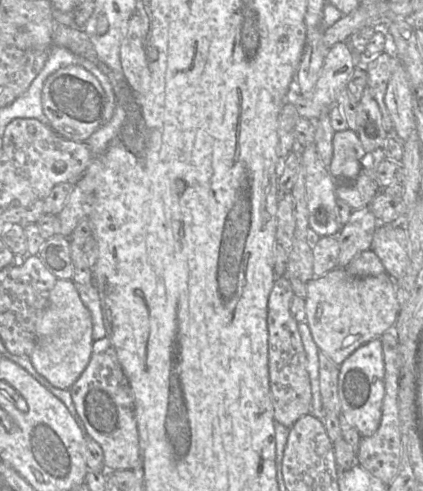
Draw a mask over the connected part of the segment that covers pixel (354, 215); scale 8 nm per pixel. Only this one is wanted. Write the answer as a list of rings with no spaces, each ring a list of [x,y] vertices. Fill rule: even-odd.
[[[368,206],[354,209],[352,211],[349,220],[342,226],[339,233],[337,234],[337,240],[339,244],[338,265],[340,268],[346,268],[358,253],[371,248],[376,227],[377,219]]]

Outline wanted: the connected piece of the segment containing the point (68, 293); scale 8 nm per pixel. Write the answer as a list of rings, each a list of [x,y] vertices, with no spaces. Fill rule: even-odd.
[[[57,279],[36,324],[36,344],[29,356],[35,370],[59,389],[70,389],[87,367],[92,353],[92,317],[72,280]]]

